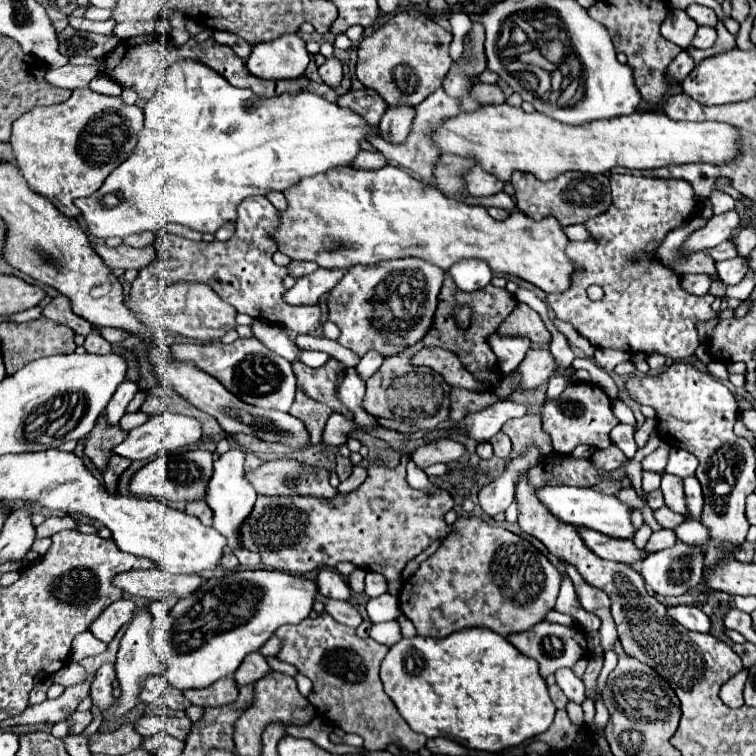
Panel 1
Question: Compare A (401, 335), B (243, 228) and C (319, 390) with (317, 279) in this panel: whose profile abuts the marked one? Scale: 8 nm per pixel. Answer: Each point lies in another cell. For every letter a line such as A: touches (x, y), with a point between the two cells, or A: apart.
A: touches (337, 282)
B: touches (295, 305)
C: apart

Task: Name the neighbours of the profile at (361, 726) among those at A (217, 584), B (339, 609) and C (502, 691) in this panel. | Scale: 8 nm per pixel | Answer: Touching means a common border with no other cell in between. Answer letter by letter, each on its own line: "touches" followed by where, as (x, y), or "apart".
A: touches (289, 624)
B: touches (339, 621)
C: touches (393, 701)

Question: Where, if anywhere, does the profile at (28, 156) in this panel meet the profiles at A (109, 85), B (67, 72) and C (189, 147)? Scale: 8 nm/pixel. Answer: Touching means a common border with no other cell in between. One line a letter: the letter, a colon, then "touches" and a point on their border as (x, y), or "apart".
A: touches (103, 93)
B: touches (80, 87)
C: touches (118, 165)

